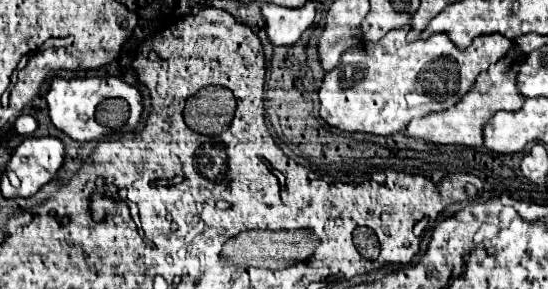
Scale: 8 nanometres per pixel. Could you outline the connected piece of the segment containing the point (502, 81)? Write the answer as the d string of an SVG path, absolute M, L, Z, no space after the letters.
M513 45L509 55L491 65L487 73L481 73L473 87L463 95L459 103L455 103L451 109L445 109L443 113L433 113L427 117L419 117L411 121L405 129L405 133L413 139L423 139L435 145L465 145L465 147L481 147L483 145L483 125L497 113L497 111L517 111L523 105L523 97L519 97L515 89L515 73L519 71L519 65L523 63L523 53Z

